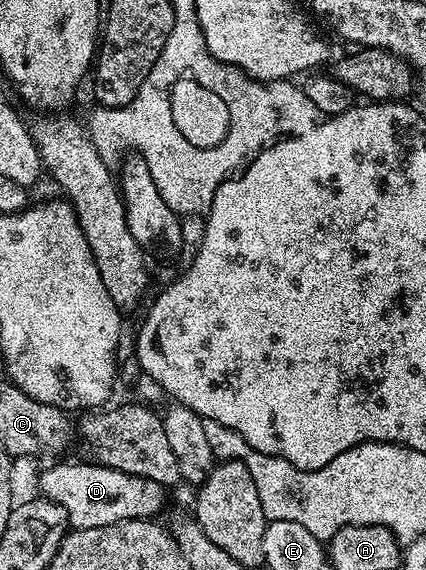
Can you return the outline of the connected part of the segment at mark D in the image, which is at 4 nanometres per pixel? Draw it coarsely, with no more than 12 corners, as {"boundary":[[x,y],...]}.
{"boundary":[[101,463],[39,475],[74,530],[154,520],[168,492]]}

